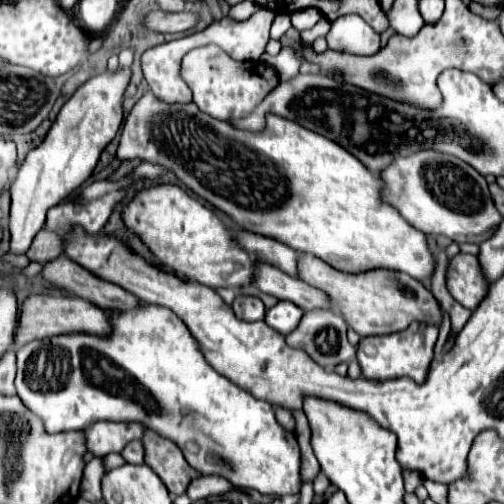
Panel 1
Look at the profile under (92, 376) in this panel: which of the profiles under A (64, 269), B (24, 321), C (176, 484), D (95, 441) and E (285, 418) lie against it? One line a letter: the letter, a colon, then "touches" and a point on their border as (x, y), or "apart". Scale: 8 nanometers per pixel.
A: touches (122, 311)
B: touches (73, 332)
C: touches (177, 447)
D: touches (118, 420)
E: touches (278, 421)

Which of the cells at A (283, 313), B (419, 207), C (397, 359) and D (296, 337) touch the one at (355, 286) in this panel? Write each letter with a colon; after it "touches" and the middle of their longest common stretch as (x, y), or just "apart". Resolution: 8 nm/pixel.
A: apart
B: apart
C: touches (402, 329)
D: touches (340, 316)

